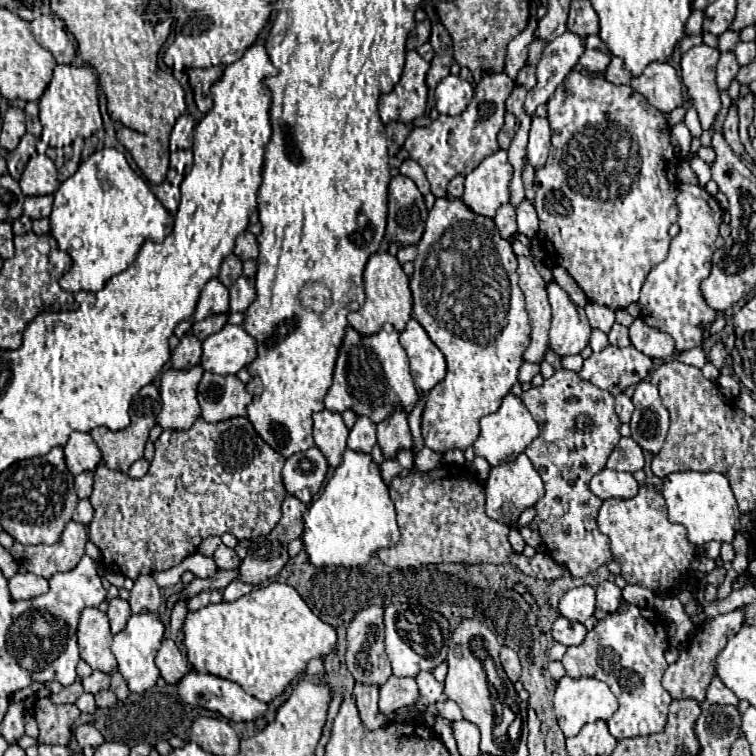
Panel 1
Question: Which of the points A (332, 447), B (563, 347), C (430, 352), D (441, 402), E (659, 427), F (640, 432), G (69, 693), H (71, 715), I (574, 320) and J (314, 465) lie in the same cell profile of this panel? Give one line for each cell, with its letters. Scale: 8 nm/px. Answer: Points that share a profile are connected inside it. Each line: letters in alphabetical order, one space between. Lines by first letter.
A
B I
C
D
E F
G
H
J

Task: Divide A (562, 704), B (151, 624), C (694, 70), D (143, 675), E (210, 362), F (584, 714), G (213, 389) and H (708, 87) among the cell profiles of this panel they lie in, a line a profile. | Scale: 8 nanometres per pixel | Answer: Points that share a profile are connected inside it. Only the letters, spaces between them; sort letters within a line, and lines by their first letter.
A F
B D
C H
E
G

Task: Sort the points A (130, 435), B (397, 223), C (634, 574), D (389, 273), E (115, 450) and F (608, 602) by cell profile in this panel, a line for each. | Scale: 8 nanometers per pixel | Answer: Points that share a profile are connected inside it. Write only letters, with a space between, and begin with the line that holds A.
A E
B
C
D
F

